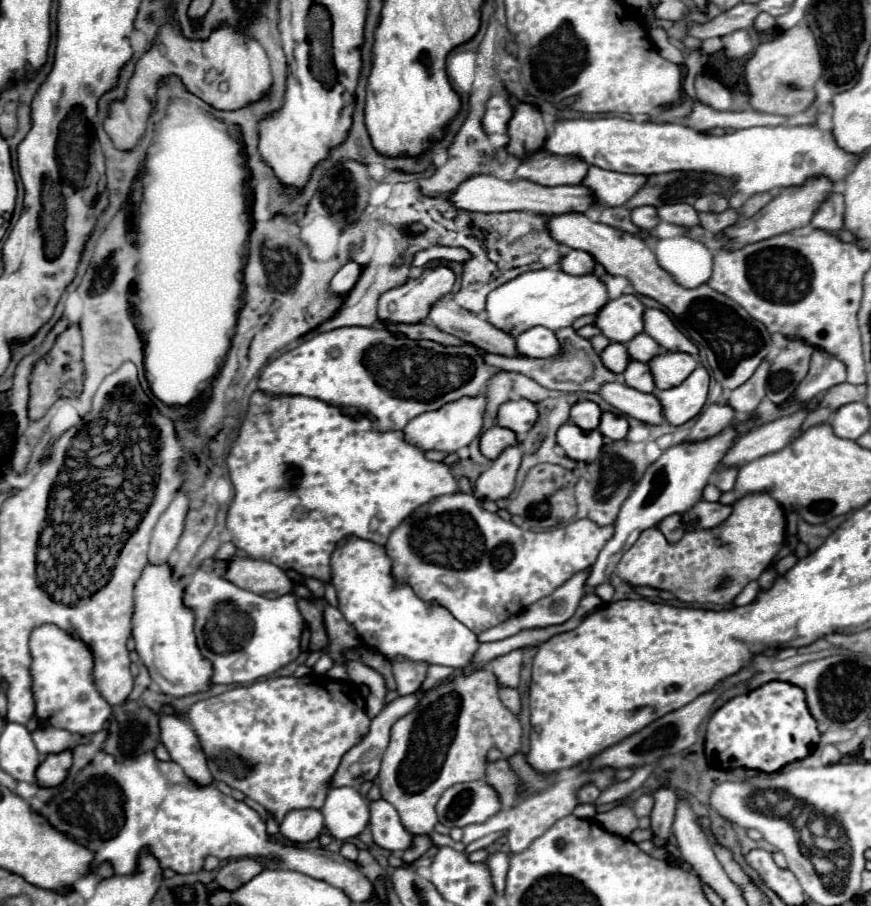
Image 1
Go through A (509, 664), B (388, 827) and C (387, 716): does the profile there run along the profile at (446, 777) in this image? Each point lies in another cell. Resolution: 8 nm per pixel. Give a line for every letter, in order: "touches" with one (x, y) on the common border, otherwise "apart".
A: touches (493, 673)
B: touches (397, 816)
C: touches (389, 736)

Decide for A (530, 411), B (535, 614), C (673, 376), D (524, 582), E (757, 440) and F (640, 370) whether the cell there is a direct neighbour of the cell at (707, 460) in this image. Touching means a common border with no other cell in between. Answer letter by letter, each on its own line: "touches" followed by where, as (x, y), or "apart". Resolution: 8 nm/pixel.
A: apart
B: touches (584, 582)
C: apart
D: touches (603, 546)
E: touches (725, 451)
F: apart

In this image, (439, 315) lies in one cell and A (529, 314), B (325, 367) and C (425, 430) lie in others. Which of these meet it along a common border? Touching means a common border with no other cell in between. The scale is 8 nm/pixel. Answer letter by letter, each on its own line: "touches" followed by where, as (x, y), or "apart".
A: touches (492, 323)
B: touches (476, 345)
C: apart

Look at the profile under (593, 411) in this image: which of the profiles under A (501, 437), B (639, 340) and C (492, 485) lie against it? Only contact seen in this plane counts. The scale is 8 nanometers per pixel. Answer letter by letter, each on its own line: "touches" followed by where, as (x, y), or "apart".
A: apart
B: apart
C: apart

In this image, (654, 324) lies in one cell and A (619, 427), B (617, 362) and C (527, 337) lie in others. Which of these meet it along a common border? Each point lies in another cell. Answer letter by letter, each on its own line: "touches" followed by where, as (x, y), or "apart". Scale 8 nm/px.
A: apart
B: apart
C: apart

